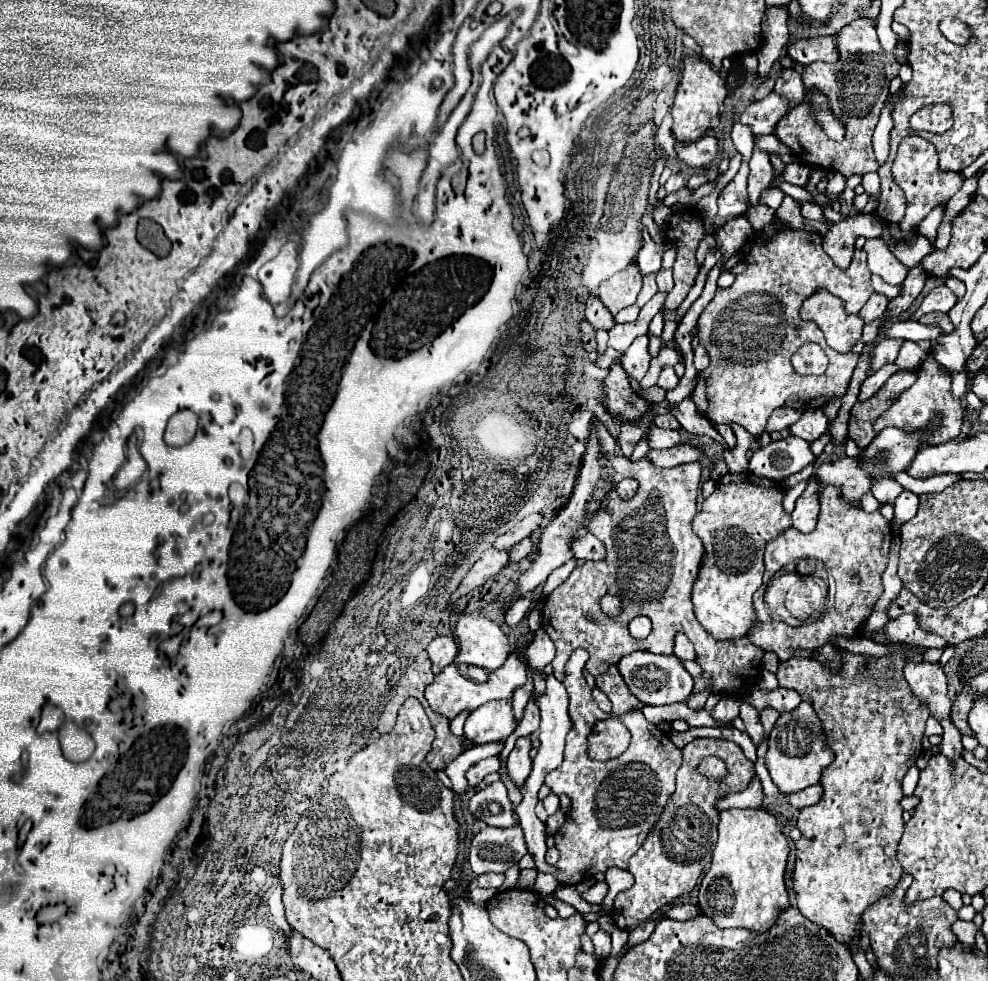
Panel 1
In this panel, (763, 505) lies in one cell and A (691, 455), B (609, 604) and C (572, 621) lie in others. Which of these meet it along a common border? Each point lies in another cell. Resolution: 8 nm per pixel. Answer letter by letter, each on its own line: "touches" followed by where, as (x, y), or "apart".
A: apart
B: apart
C: touches (693, 586)

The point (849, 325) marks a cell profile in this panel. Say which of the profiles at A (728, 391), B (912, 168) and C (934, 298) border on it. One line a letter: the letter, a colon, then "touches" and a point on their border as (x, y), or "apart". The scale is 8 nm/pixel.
A: touches (834, 296)
B: apart
C: apart

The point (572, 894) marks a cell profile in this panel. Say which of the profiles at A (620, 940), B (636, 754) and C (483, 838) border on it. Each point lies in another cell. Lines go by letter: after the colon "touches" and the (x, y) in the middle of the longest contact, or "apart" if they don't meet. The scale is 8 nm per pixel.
A: apart
B: touches (567, 884)
C: apart

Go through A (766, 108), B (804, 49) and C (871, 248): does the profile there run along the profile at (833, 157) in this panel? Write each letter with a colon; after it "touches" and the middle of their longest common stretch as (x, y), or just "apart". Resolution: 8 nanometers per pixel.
A: touches (779, 120)
B: touches (829, 62)
C: apart

